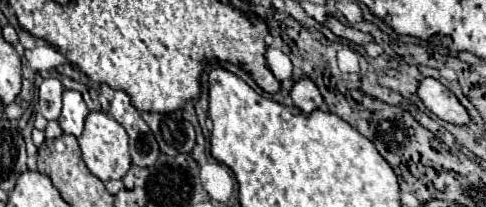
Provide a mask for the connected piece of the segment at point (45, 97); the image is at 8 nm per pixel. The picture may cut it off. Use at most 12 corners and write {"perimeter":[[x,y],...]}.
{"perimeter":[[58,78],[40,84],[38,106],[46,120],[56,120],[62,110],[64,86]]}

